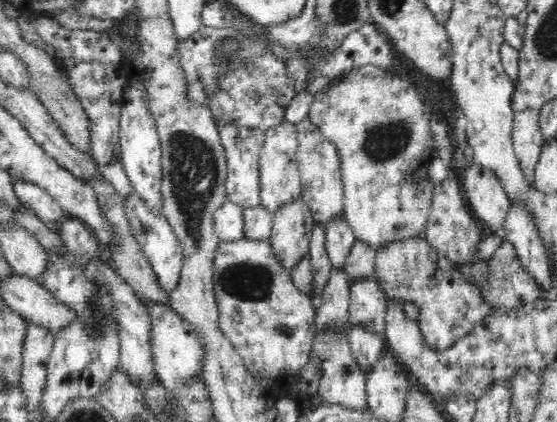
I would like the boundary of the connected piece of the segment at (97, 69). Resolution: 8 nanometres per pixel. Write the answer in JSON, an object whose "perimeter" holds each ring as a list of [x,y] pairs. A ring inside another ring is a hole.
{"perimeter":[[[52,17],[33,19],[31,24],[49,48],[53,48],[56,59],[63,60],[63,66],[70,78],[69,84],[89,117],[91,152],[95,162],[99,166],[119,163],[122,159],[120,117],[126,84],[124,61],[119,47],[111,41],[107,32],[70,30],[56,23]]]}

